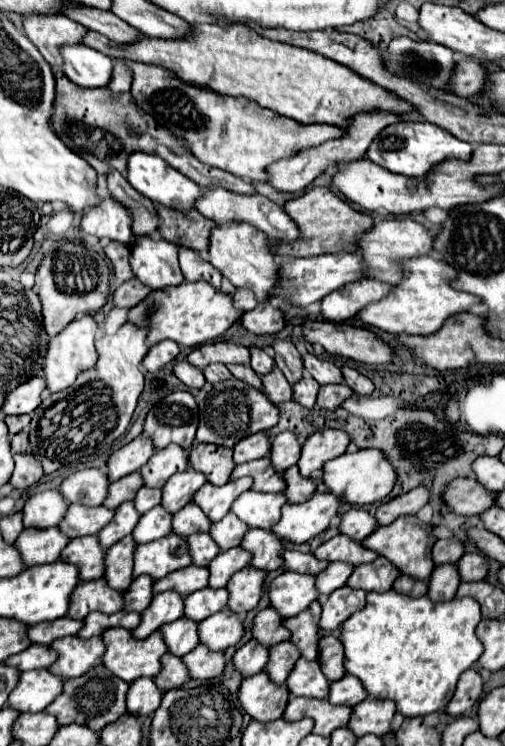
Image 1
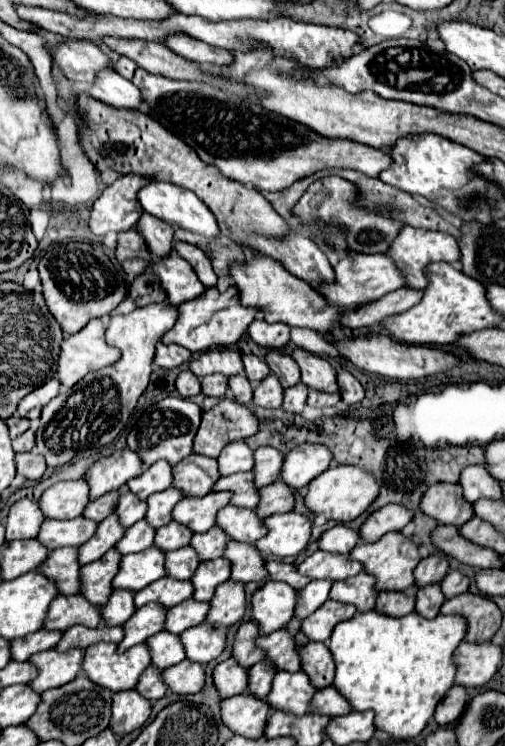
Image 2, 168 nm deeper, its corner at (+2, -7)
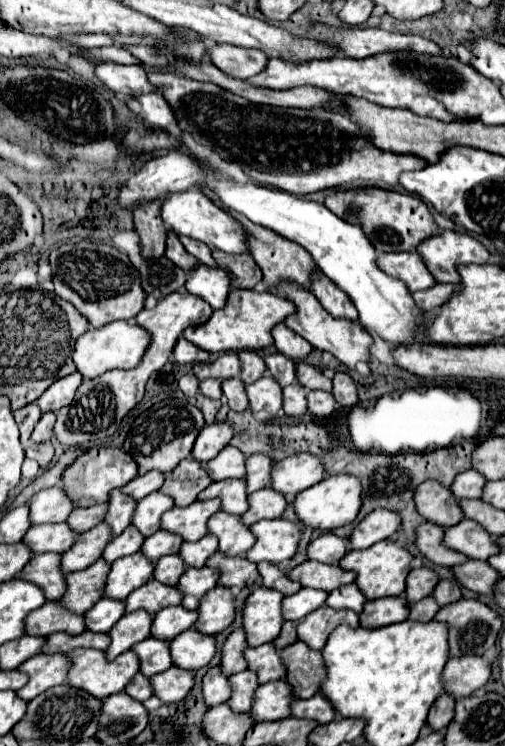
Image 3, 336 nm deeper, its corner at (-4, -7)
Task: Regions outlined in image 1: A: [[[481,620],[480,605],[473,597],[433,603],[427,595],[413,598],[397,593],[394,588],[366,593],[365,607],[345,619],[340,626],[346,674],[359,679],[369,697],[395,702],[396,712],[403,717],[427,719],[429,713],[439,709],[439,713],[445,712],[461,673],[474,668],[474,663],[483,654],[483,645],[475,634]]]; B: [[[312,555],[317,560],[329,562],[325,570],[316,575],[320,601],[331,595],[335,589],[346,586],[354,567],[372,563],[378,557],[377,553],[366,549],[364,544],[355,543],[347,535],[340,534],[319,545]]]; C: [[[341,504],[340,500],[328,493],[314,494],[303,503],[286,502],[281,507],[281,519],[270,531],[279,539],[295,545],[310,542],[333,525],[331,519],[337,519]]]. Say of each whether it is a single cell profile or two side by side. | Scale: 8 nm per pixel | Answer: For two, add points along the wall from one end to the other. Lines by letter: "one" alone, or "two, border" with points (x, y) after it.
A: one
B: two, border (329, 563), (341, 561), (354, 566)
C: one

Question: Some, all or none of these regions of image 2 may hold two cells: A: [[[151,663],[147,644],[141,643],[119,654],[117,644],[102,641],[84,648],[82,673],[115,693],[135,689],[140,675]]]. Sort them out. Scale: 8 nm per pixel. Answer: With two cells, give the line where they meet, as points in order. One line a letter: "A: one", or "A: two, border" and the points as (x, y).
A: one

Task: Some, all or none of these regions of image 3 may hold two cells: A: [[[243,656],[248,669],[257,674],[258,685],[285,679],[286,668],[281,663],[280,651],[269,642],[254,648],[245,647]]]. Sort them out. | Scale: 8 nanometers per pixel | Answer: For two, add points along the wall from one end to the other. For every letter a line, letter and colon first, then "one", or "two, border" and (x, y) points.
A: one

